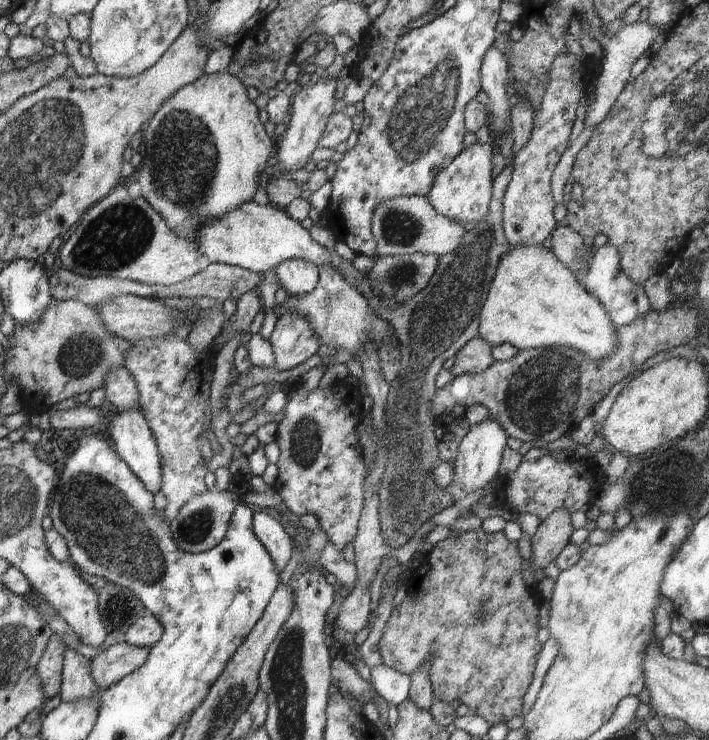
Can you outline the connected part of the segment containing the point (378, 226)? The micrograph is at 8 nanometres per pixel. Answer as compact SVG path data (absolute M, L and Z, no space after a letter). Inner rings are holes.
M428 195L400 196L384 200L374 208L371 229L376 241L376 257L422 253L439 258L454 252L462 244L463 236L466 234L462 224L434 210Z

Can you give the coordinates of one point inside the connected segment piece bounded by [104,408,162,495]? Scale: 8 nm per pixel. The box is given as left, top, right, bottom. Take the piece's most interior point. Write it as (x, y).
(128, 432)

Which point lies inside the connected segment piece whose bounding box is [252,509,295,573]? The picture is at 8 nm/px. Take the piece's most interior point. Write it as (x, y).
(271, 531)

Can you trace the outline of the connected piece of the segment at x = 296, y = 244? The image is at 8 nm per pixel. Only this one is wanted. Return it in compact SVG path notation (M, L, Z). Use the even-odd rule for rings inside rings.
M252 200L244 202L222 218L206 220L198 230L197 244L203 251L206 263L234 265L262 275L274 270L284 260L296 258L314 264L317 269L320 266L333 266L330 251L314 240L300 222L274 204L259 205Z

